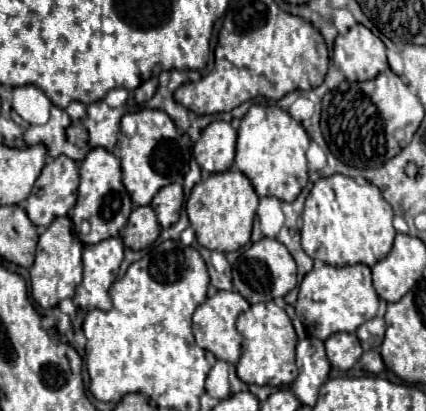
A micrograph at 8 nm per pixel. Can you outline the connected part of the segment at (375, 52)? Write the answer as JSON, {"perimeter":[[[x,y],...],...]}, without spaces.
{"perimeter":[[[355,24],[345,34],[337,36],[333,62],[349,82],[371,80],[389,68],[385,44],[361,24]]]}

